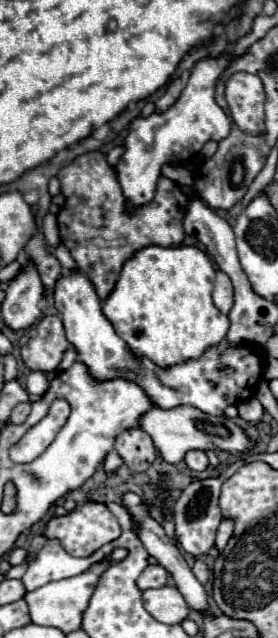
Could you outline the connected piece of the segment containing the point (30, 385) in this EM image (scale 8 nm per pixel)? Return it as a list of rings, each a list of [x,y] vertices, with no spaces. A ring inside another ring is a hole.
[[[33,370],[33,372],[27,376],[27,392],[29,392],[29,394],[43,396],[47,390],[49,390],[47,374],[41,372],[41,370]]]

